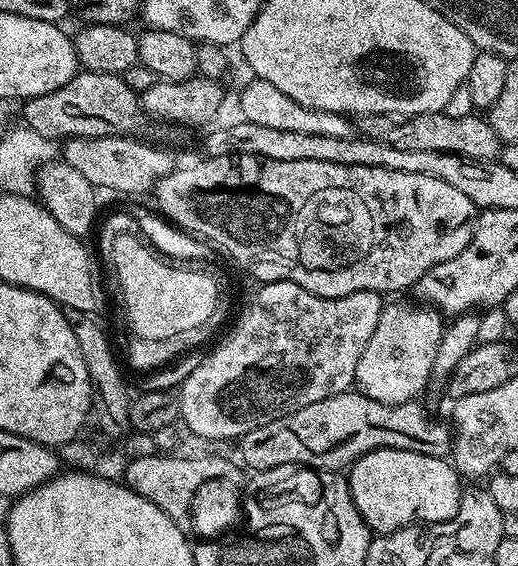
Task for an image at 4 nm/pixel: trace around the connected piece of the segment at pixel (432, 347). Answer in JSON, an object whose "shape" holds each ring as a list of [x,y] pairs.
{"shape":[[[389,302],[382,306],[379,325],[371,341],[367,341],[359,357],[359,365],[355,365],[353,378],[356,390],[371,397],[371,401],[381,401],[383,405],[411,403],[431,383],[435,353],[439,353],[439,343],[446,324],[441,312],[432,306],[416,306]]]}

